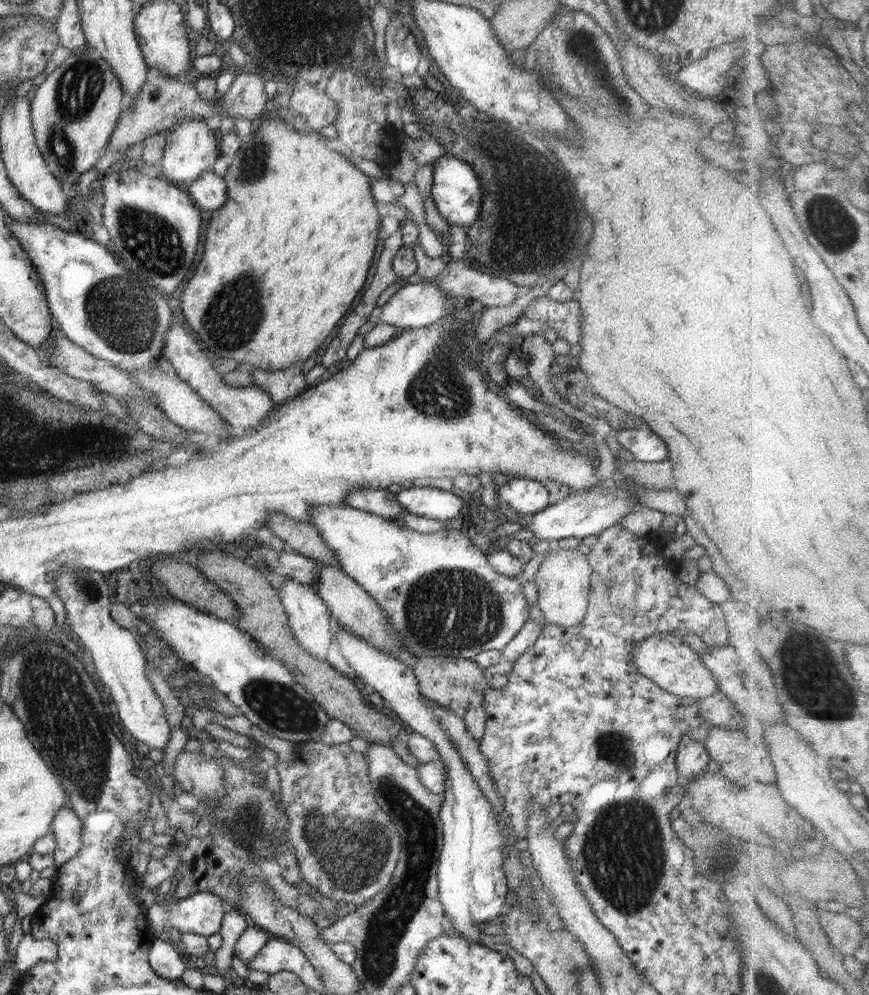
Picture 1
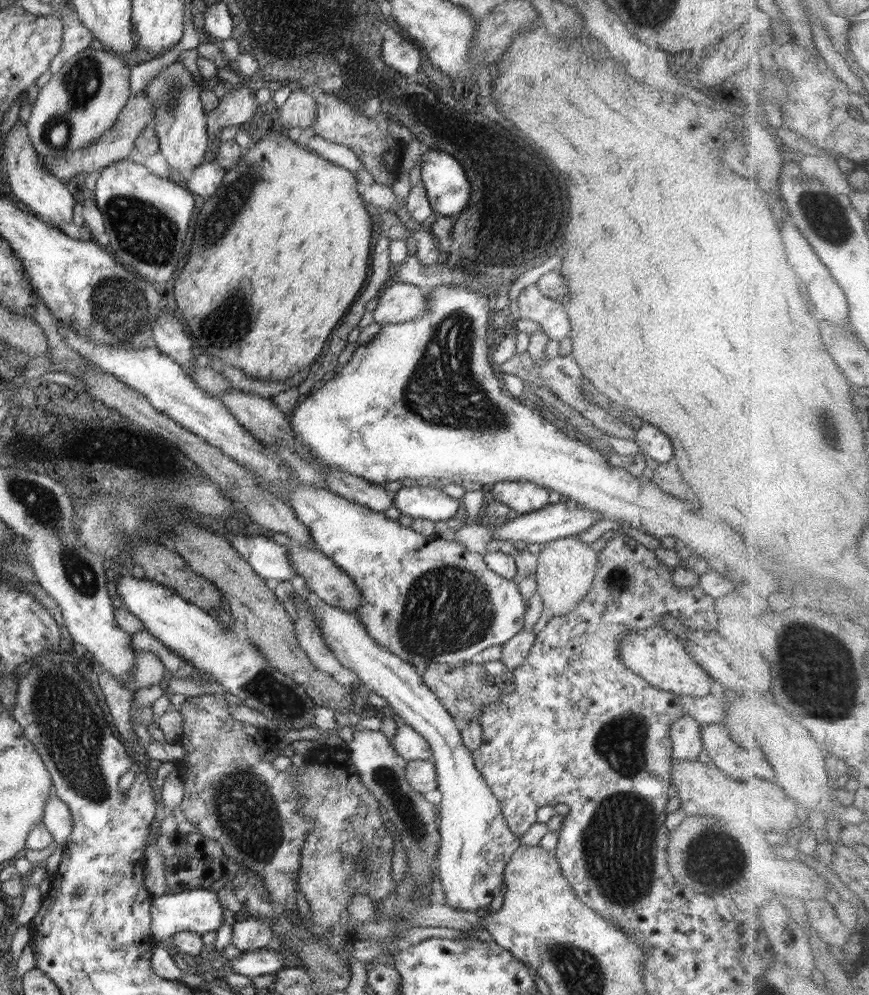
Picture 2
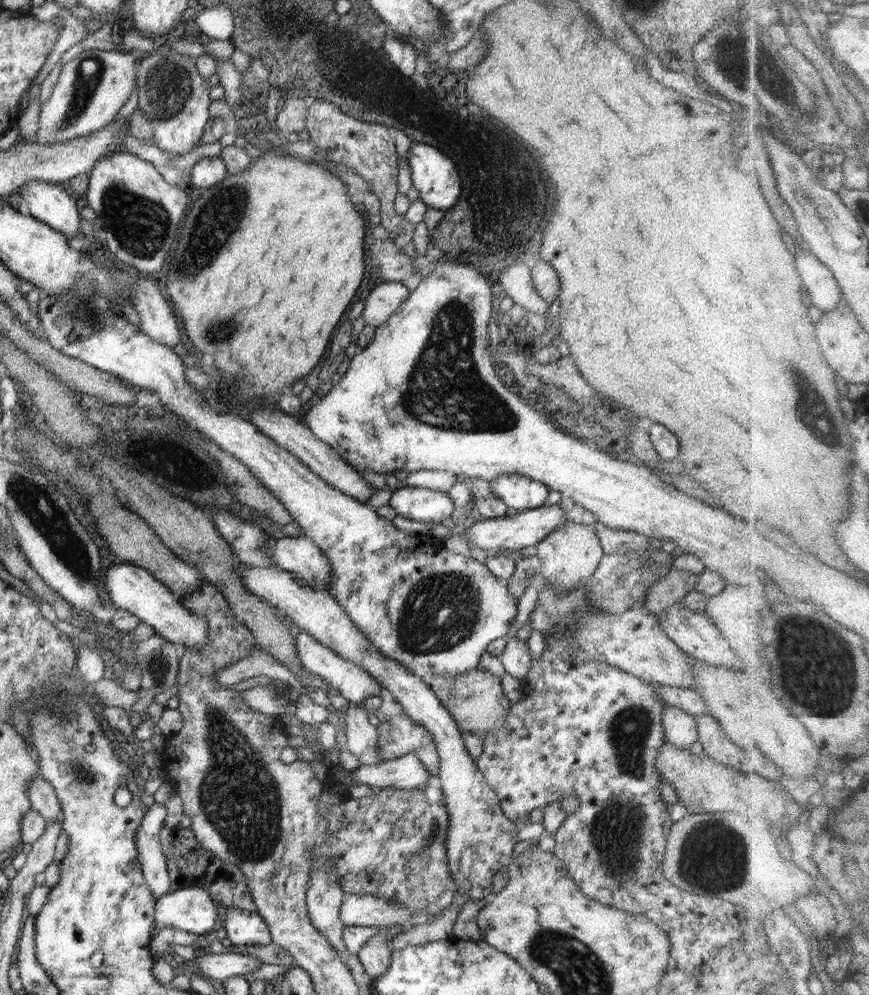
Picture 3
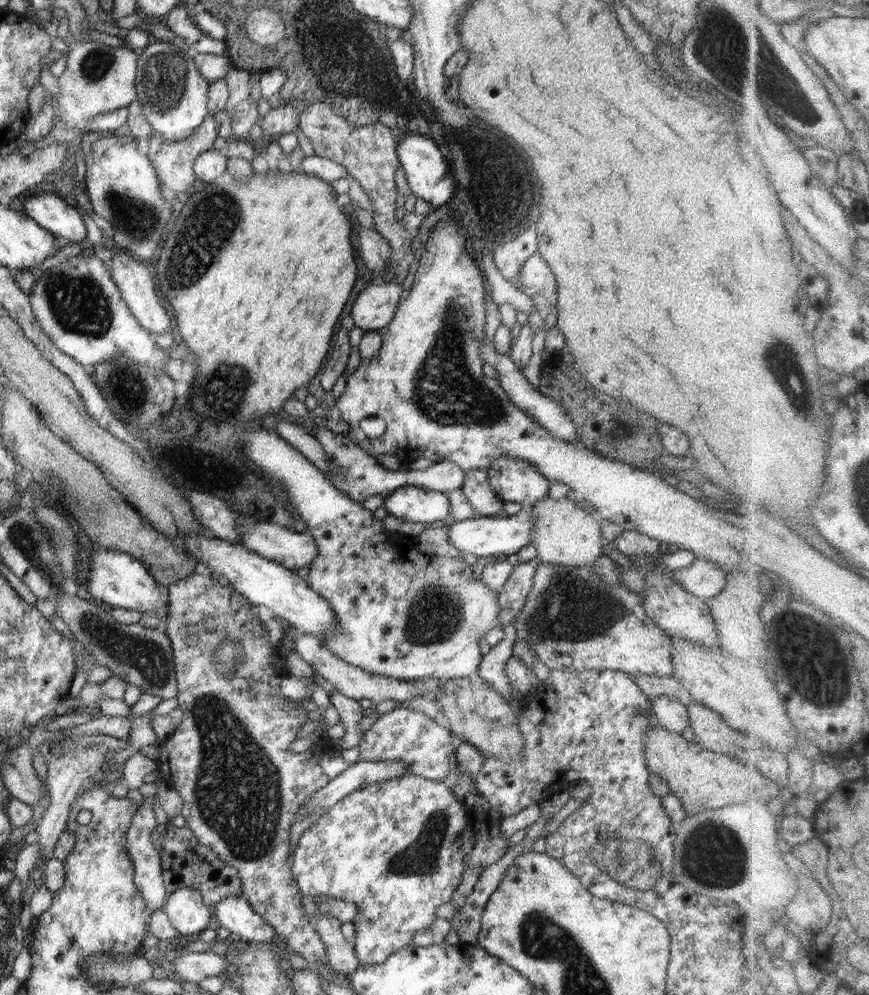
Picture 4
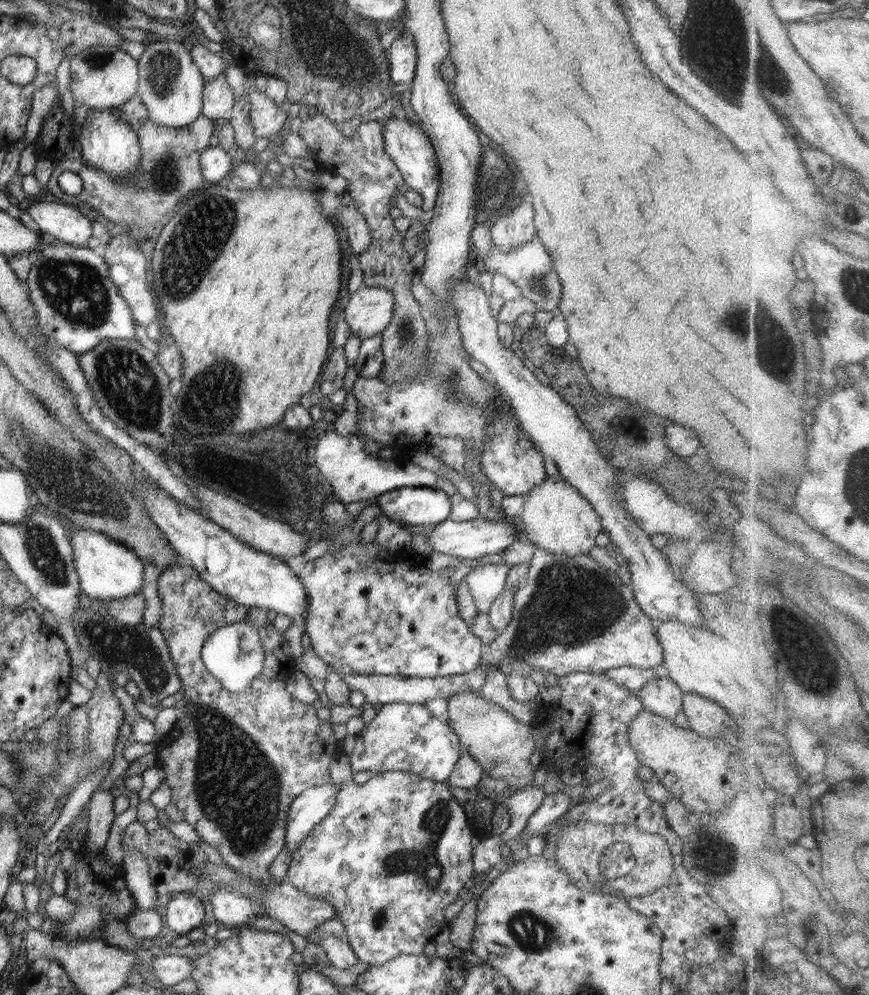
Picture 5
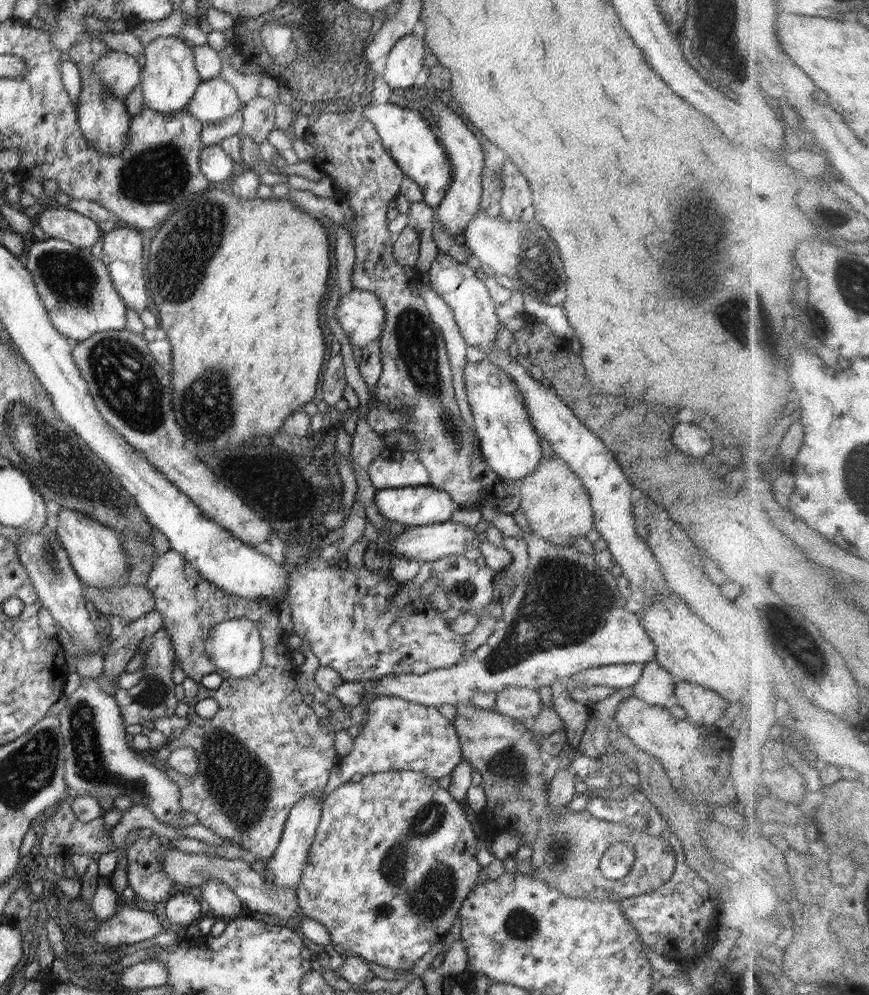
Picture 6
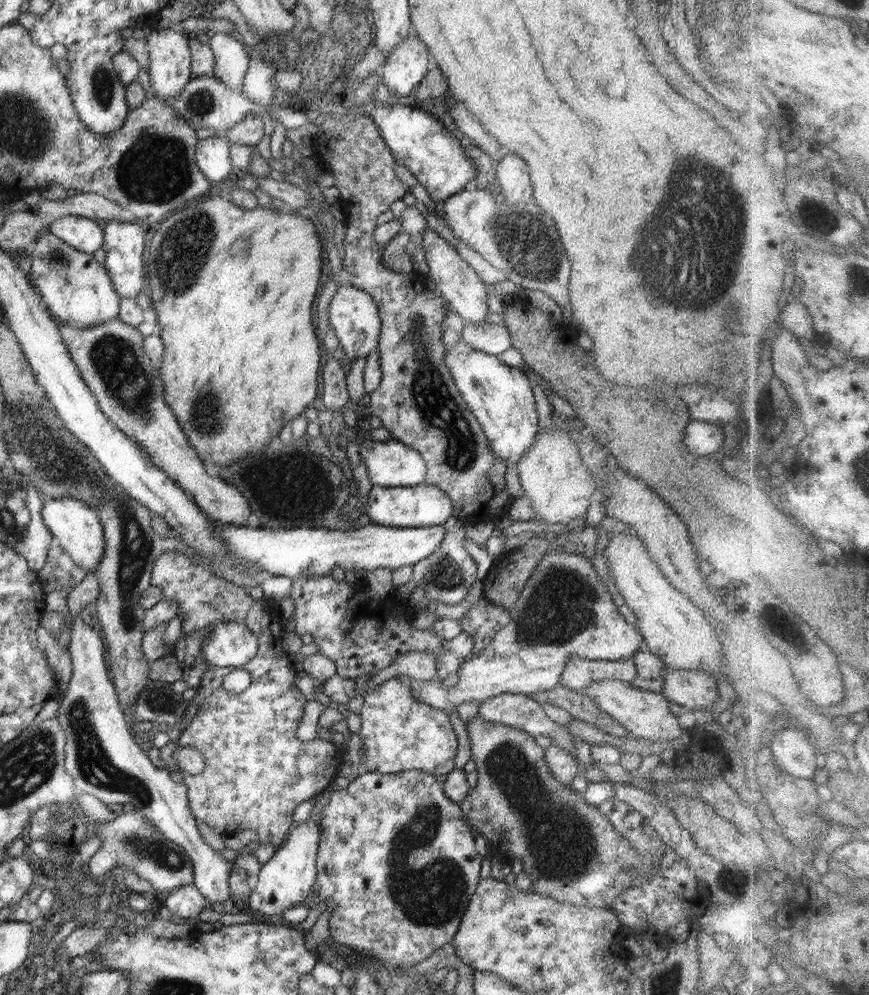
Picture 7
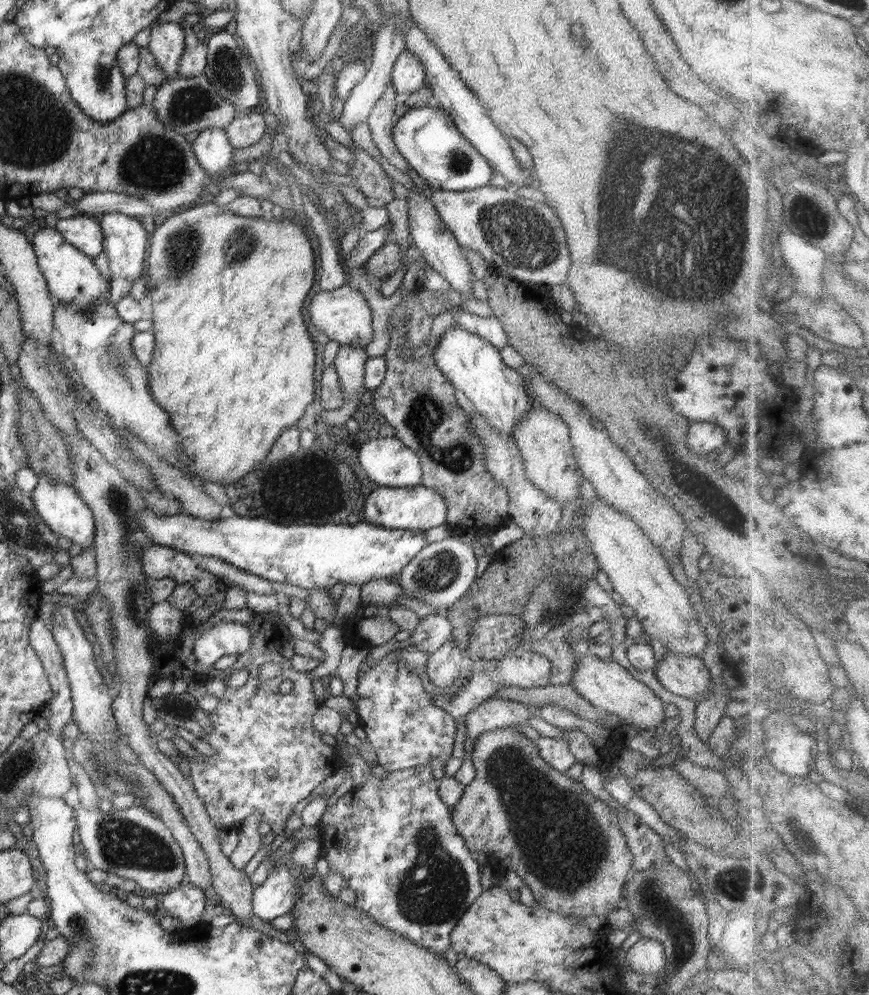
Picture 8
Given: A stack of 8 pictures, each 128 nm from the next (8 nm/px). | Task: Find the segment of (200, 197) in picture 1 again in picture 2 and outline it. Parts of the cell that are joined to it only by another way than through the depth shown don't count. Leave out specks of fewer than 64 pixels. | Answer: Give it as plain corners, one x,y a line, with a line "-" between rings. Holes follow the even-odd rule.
208,159
190,170
187,175
189,192
200,200
200,196
214,196
222,184
226,169
218,165
216,160

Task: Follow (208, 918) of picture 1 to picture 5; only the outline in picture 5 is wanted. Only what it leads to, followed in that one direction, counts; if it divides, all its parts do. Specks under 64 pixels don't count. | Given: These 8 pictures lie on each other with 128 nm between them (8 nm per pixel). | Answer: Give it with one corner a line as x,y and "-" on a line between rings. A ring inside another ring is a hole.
182,891
173,895
173,899
166,904
166,926
169,926
171,935
190,933
200,927
206,918
204,902
193,892

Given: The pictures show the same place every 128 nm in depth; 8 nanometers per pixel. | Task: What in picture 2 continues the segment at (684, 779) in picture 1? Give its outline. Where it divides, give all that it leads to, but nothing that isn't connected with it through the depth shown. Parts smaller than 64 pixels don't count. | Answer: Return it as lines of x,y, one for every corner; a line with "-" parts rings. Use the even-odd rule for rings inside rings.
684,715
670,728
670,740
672,741
672,754
674,759
681,761
698,761
698,755
704,749
700,737
701,725

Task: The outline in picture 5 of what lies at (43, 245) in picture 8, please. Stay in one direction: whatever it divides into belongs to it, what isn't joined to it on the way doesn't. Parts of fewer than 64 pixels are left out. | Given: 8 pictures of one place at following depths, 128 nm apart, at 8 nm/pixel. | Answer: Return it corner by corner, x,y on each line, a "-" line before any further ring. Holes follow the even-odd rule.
55,242
37,254
26,282
44,336
78,356
104,339
135,339
136,323
126,299
110,280
109,265
91,249

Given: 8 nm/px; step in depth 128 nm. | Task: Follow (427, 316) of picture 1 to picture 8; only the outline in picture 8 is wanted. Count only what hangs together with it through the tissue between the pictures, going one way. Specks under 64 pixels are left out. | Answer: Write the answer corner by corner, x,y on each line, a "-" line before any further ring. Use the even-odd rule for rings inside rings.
349,284
338,288
320,291
315,294
308,304
310,322
322,334
336,341
340,345
366,347
372,340
372,312
362,293
352,289

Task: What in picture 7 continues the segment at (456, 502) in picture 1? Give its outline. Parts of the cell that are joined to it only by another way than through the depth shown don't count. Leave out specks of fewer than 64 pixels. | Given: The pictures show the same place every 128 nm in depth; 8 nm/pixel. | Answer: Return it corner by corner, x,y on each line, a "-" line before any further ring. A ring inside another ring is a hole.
422,483
418,486
385,487
374,486
368,492
366,513
370,522
394,528
428,528
443,525
453,516
454,505
451,498
437,486

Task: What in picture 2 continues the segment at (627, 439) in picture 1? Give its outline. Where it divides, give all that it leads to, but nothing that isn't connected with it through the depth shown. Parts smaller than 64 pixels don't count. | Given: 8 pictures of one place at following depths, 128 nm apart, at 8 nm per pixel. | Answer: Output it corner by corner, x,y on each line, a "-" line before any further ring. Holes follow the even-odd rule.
644,422
639,430
635,430
635,441
641,454
648,454
658,463
668,463
675,456
673,442
653,424

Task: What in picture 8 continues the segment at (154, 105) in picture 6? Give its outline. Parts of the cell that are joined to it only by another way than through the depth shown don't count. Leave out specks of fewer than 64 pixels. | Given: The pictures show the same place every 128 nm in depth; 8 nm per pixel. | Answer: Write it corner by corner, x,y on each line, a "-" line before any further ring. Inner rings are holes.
157,22
150,32
148,50
155,56
161,71
165,74
165,82
178,76
179,62
185,47
185,30
179,22

